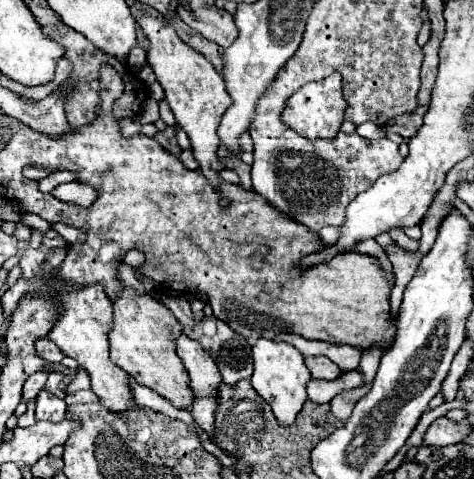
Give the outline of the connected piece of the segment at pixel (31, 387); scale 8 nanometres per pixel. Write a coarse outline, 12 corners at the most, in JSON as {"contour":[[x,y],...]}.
{"contour":[[35,372],[23,386],[23,400],[35,400],[43,390],[47,372]]}

